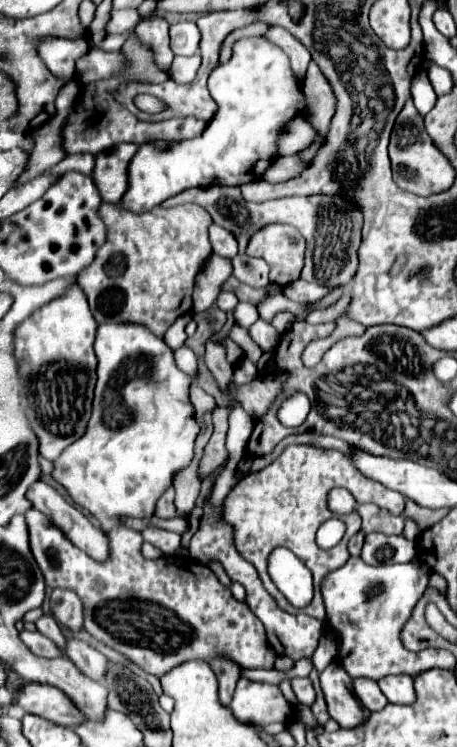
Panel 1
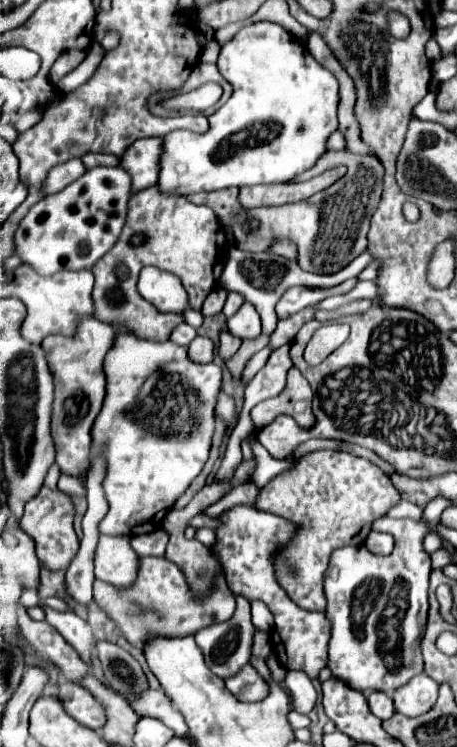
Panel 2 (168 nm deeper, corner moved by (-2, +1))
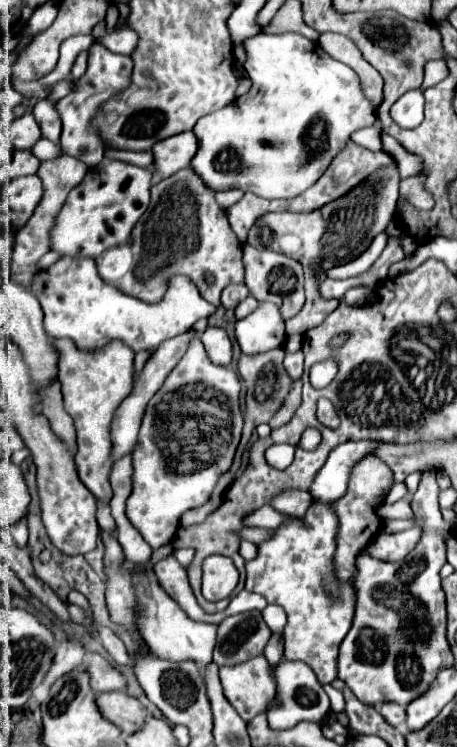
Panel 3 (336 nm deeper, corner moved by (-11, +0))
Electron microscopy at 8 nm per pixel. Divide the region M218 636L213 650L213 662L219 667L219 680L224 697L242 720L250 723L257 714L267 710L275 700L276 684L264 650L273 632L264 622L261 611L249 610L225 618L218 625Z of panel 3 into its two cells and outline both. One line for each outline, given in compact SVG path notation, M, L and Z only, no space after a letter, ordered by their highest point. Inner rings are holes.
M258 610L229 616L217 628L213 662L218 667L239 665L259 656L273 634Z
M262 653L239 665L219 667L224 697L247 723L275 700L276 684L270 665Z

